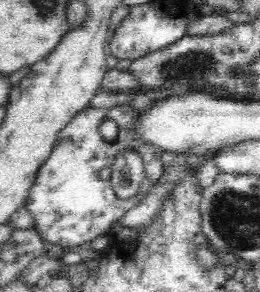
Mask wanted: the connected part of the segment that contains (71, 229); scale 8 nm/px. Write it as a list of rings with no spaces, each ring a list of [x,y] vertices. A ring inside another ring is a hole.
[[[88,105],[68,121],[66,127],[62,128],[53,150],[47,156],[46,161],[39,167],[34,185],[30,188],[24,203],[24,207],[29,210],[36,223],[34,229],[38,229],[38,233],[48,243],[58,247],[78,247],[78,245],[82,246],[84,243],[95,241],[98,237],[110,235],[110,231],[114,225],[118,224],[119,219],[129,209],[136,207],[158,179],[160,179],[164,169],[162,155],[164,155],[165,151],[152,143],[147,144],[144,139],[141,139],[141,135],[137,135],[138,116],[138,112],[130,108],[130,106],[106,108],[90,107]],[[106,119],[114,120],[118,127],[117,138],[111,142],[106,141],[102,137],[99,129]],[[128,145],[135,147],[143,157],[146,177],[142,180],[140,189],[134,196],[130,197],[130,199],[120,199],[116,195],[110,181],[111,167],[116,153],[122,147],[127,147]]]

